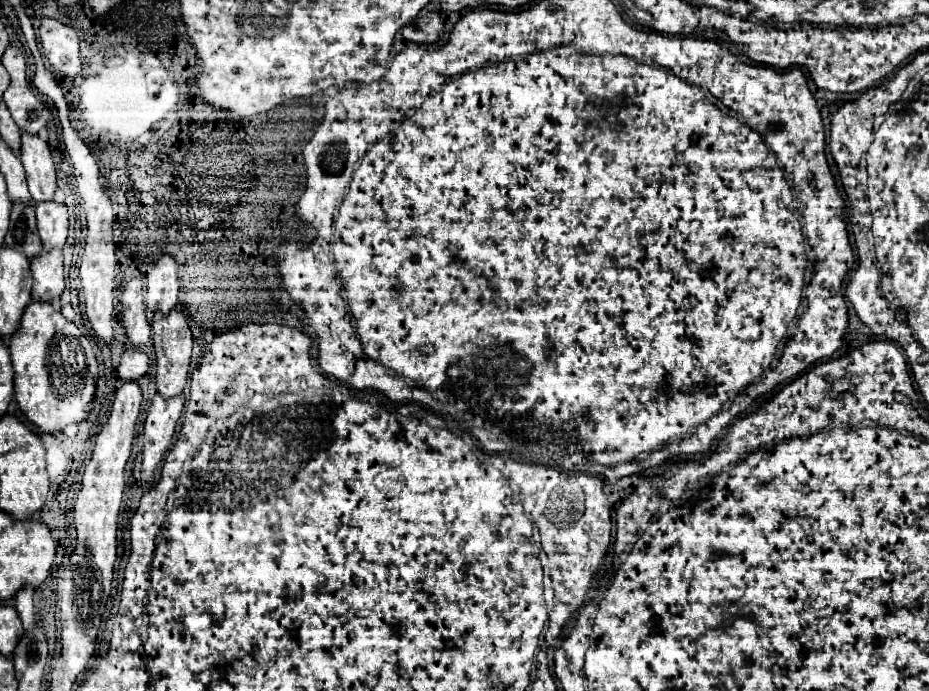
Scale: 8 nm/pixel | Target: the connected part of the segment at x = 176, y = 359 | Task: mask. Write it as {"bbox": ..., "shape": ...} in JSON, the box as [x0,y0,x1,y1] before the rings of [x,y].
{"bbox":[152,310,192,398],"shape":[[[170,310],[168,314],[156,312],[152,318],[152,330],[154,330],[154,350],[156,350],[156,384],[158,392],[164,398],[172,398],[180,394],[186,386],[188,378],[188,366],[192,356],[192,332],[190,326],[180,310]]]}

